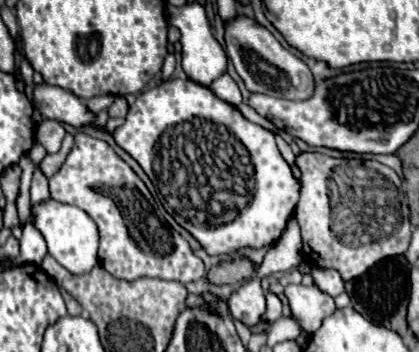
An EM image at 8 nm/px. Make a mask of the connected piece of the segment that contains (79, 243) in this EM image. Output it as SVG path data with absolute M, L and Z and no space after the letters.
M54 199L36 203L32 207L34 227L42 233L48 245L48 253L70 273L80 275L88 273L92 267L98 265L98 229L96 223L76 205L58 203Z

